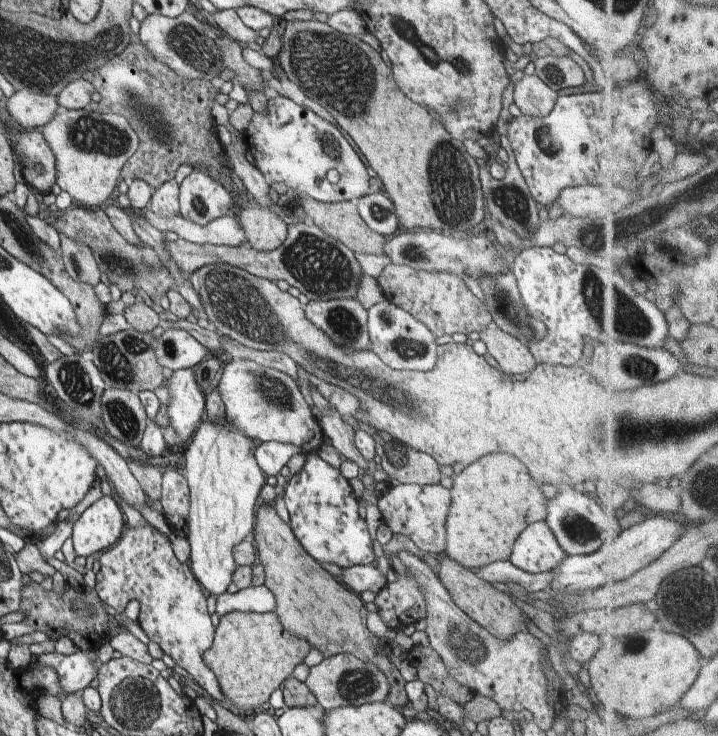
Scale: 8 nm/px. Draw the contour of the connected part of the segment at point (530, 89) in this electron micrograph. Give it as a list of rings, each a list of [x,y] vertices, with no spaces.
[[[534,73],[516,82],[513,100],[526,116],[545,117],[554,110],[559,95]]]

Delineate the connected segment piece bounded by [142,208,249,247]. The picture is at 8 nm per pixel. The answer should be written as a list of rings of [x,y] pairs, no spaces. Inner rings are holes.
[[[149,208],[142,212],[144,220],[160,232],[172,230],[178,234],[179,238],[198,245],[212,244],[237,247],[249,244],[240,224],[234,217],[228,215],[212,220],[208,226],[198,226],[198,224],[186,220],[181,213],[178,213],[178,216],[174,216],[174,218],[164,218],[164,216],[154,214]]]

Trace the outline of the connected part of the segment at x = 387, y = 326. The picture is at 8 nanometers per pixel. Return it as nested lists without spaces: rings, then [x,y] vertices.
[[[389,299],[374,304],[367,312],[370,351],[374,351],[384,364],[397,371],[420,372],[436,366],[437,357],[440,356],[436,337],[420,320]]]

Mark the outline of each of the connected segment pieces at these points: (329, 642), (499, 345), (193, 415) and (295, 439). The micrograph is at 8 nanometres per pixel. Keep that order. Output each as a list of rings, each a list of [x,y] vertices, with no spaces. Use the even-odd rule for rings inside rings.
[[[261,502],[258,505],[251,539],[257,560],[264,568],[265,585],[276,598],[276,608],[273,611],[278,620],[288,632],[308,640],[312,649],[320,650],[324,659],[338,654],[352,654],[366,664],[376,664],[390,684],[385,702],[401,709],[408,703],[406,680],[399,667],[394,666],[382,650],[378,650],[380,639],[366,627],[367,610],[361,596],[344,588],[302,548],[290,525],[278,516],[274,505],[274,502]]]
[[[494,321],[479,333],[487,346],[487,351],[504,373],[511,375],[531,372],[535,369],[537,364],[529,346],[526,346],[521,340],[516,340],[511,334],[502,332]]]
[[[193,368],[180,369],[165,381],[170,394],[166,405],[170,426],[176,430],[176,442],[184,442],[192,436],[205,418],[205,397],[198,388]]]
[[[234,359],[222,370],[218,392],[226,408],[225,418],[234,424],[236,430],[258,442],[292,444],[304,454],[312,453],[327,441],[294,378],[248,359]]]

